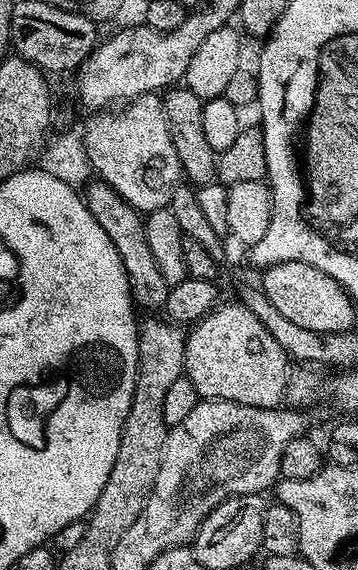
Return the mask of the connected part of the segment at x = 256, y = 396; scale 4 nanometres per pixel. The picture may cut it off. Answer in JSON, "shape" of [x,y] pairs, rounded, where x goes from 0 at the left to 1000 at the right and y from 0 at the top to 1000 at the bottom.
{"shape":[[[679,533],[656,535],[606,535],[592,549],[522,581],[514,595],[514,656],[536,668],[542,681],[553,681],[561,700],[774,718],[791,707],[804,672],[804,621],[788,604],[743,582],[743,568],[732,568],[698,540]]]}

